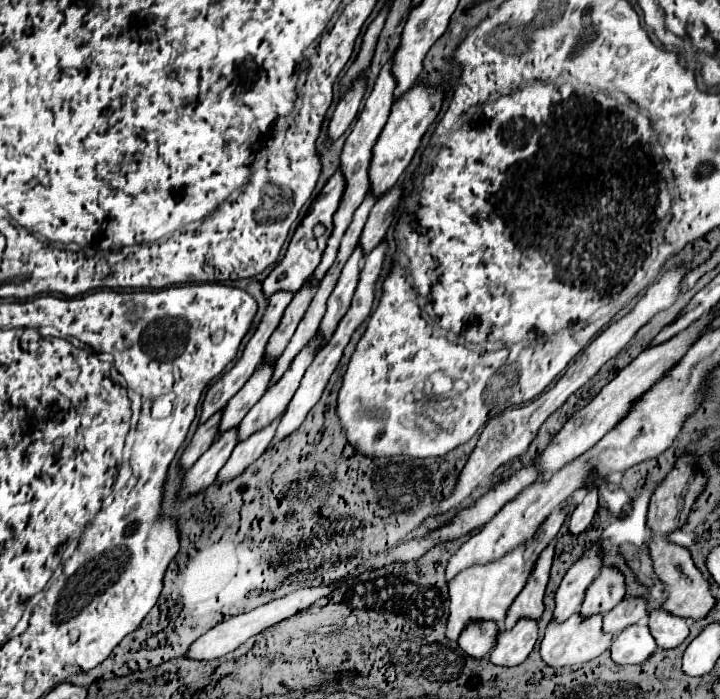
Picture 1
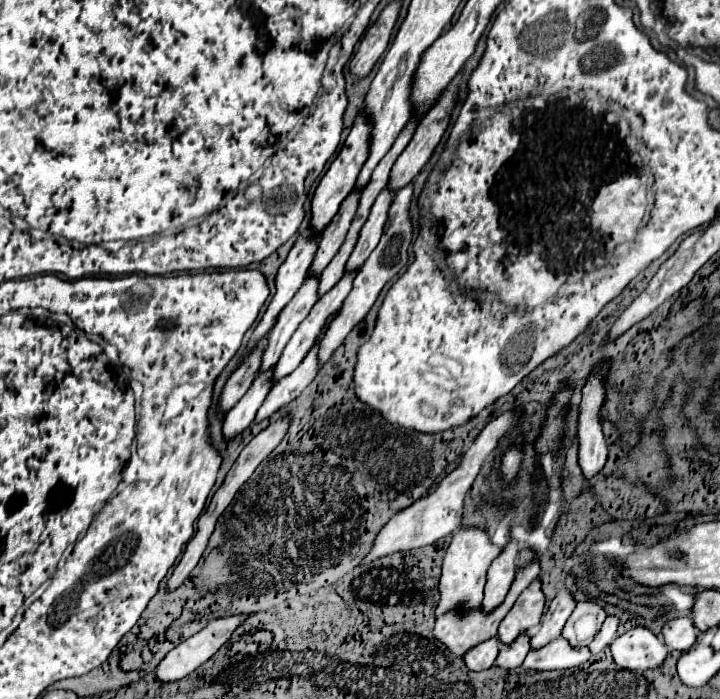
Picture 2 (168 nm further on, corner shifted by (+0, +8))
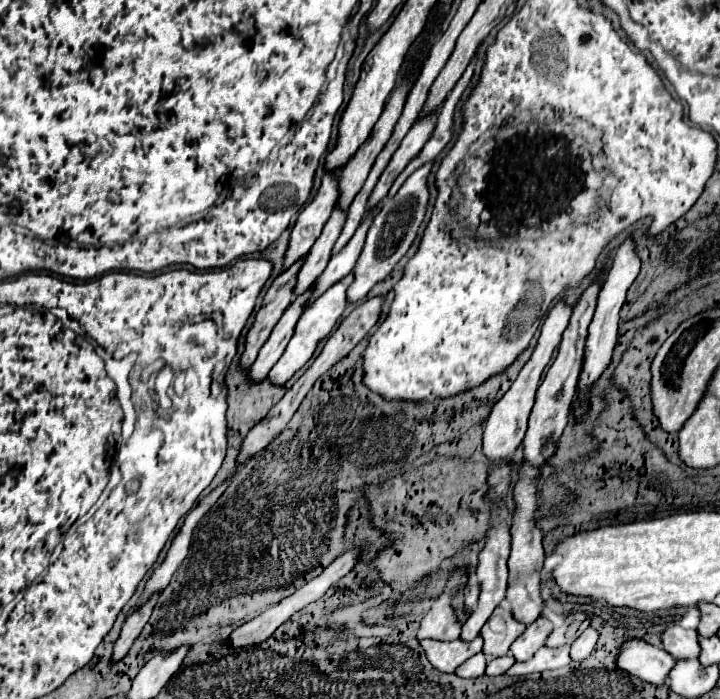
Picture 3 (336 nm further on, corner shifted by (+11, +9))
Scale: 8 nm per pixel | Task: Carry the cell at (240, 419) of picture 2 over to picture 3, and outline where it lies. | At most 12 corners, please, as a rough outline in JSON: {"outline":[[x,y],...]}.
{"outline":[[310,286],[296,296],[250,368],[254,382],[268,376],[286,350],[306,302]]}

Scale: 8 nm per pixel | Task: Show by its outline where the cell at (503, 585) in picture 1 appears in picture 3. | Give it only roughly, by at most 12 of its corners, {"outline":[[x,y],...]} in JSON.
{"outline":[[420,642],[430,664],[446,674],[482,652],[476,642]]}

